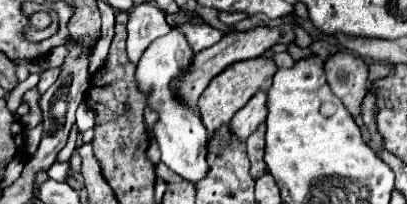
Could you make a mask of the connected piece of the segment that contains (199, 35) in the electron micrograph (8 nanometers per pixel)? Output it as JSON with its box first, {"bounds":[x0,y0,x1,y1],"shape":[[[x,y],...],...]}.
{"bounds":[177,23,223,53],"shape":[[[181,23],[181,25],[177,25],[177,29],[187,37],[189,45],[195,53],[219,43],[223,37],[223,33],[219,29],[215,29],[207,23]]]}

